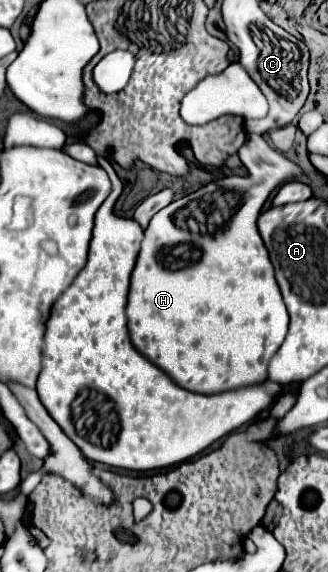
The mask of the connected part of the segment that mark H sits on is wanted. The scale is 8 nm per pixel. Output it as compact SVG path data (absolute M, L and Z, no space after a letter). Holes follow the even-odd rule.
M248 134L244 146L238 150L242 164L246 166L248 174L246 176L226 176L220 180L214 180L206 186L202 186L200 190L168 204L166 208L162 208L160 212L156 212L144 232L144 240L142 240L142 250L138 254L136 266L132 270L132 280L130 280L130 294L128 294L128 306L126 306L126 316L128 316L128 330L130 330L130 340L136 346L136 350L146 356L152 364L156 364L158 368L162 368L178 386L198 392L198 394L218 394L224 390L234 390L240 386L248 386L248 384L256 384L264 378L268 378L268 362L274 356L274 352L280 348L280 344L284 342L288 332L288 312L278 288L278 282L274 278L274 266L270 262L268 250L264 246L264 240L258 232L258 216L262 214L262 206L264 202L270 198L270 194L278 188L280 182L284 182L290 176L300 174L300 168L296 164L292 164L288 158L284 158L280 152L276 152L274 148L270 148L264 140L264 136L260 134ZM180 208L180 228L172 222L172 214Z

